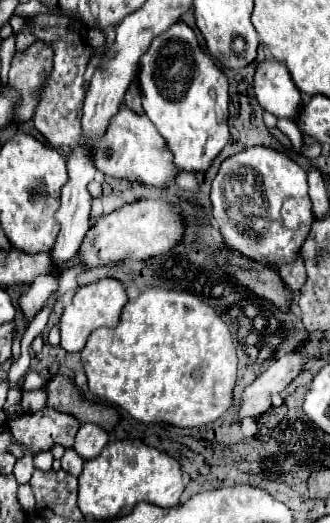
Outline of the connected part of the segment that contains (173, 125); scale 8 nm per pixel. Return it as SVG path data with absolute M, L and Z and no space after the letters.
M185 21L173 23L165 33L157 35L149 49L139 59L139 89L143 93L145 115L153 121L157 131L165 137L175 155L175 165L183 171L207 171L211 161L229 143L229 79L221 67L199 47L193 29Z

